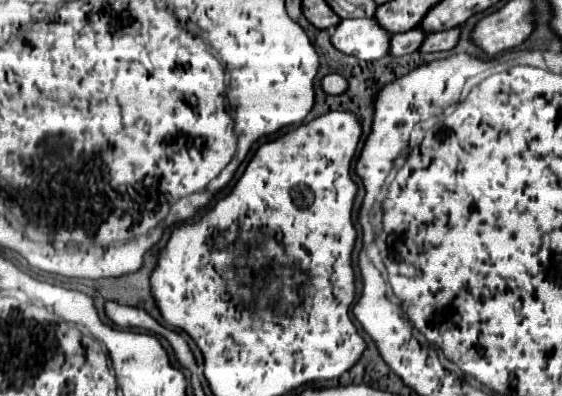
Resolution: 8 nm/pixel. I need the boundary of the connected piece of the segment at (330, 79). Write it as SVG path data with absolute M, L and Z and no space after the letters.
M328 74L322 78L322 90L328 94L342 94L348 88L348 82L340 74Z

